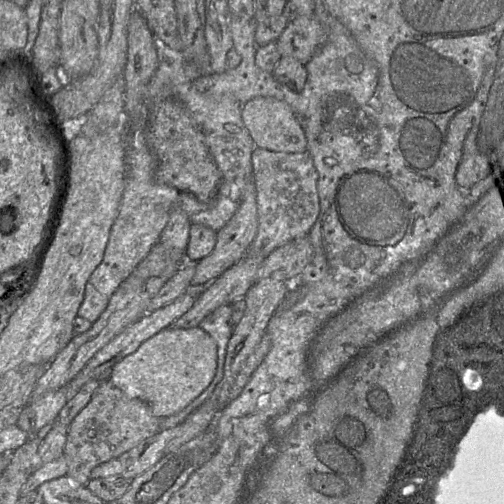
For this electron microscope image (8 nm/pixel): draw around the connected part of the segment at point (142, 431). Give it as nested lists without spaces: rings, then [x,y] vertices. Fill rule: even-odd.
[[[109,379],[102,380],[89,403],[78,413],[67,429],[63,455],[68,464],[67,477],[87,486],[91,470],[123,453],[160,431],[159,419],[143,401],[128,397]]]

